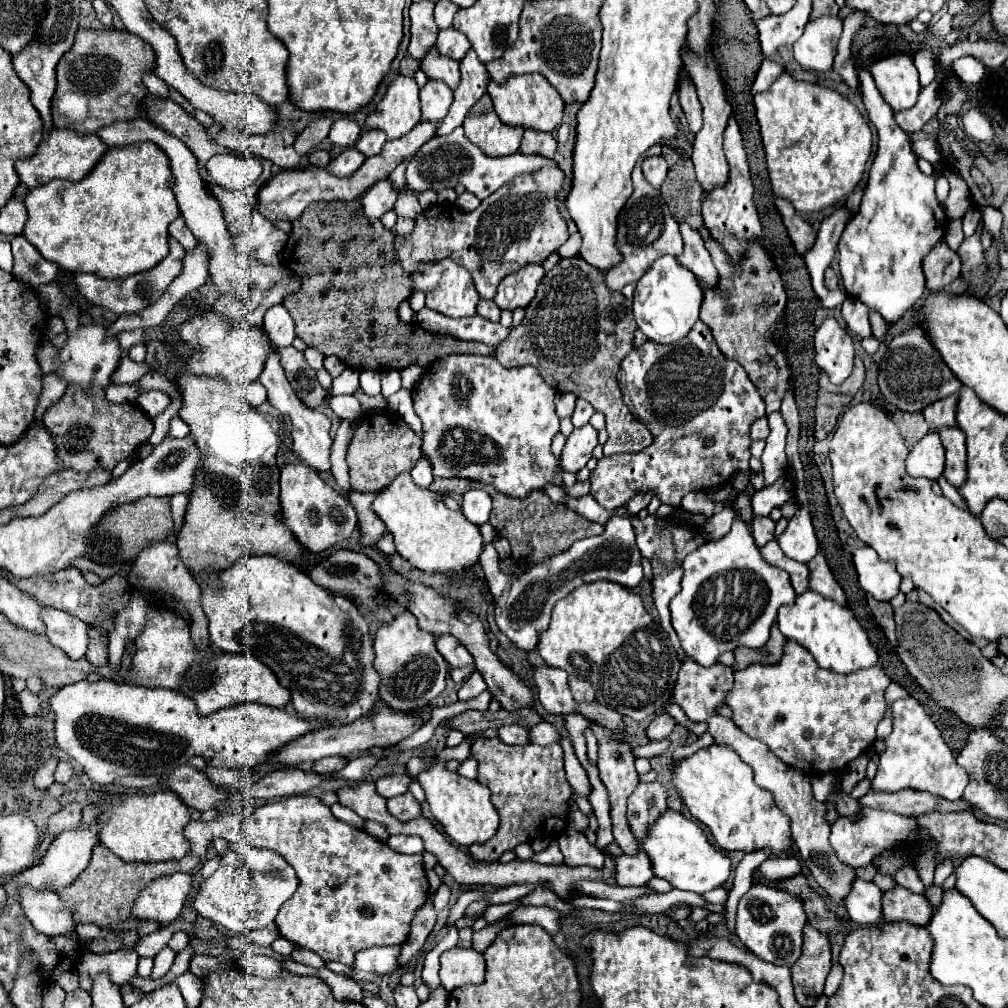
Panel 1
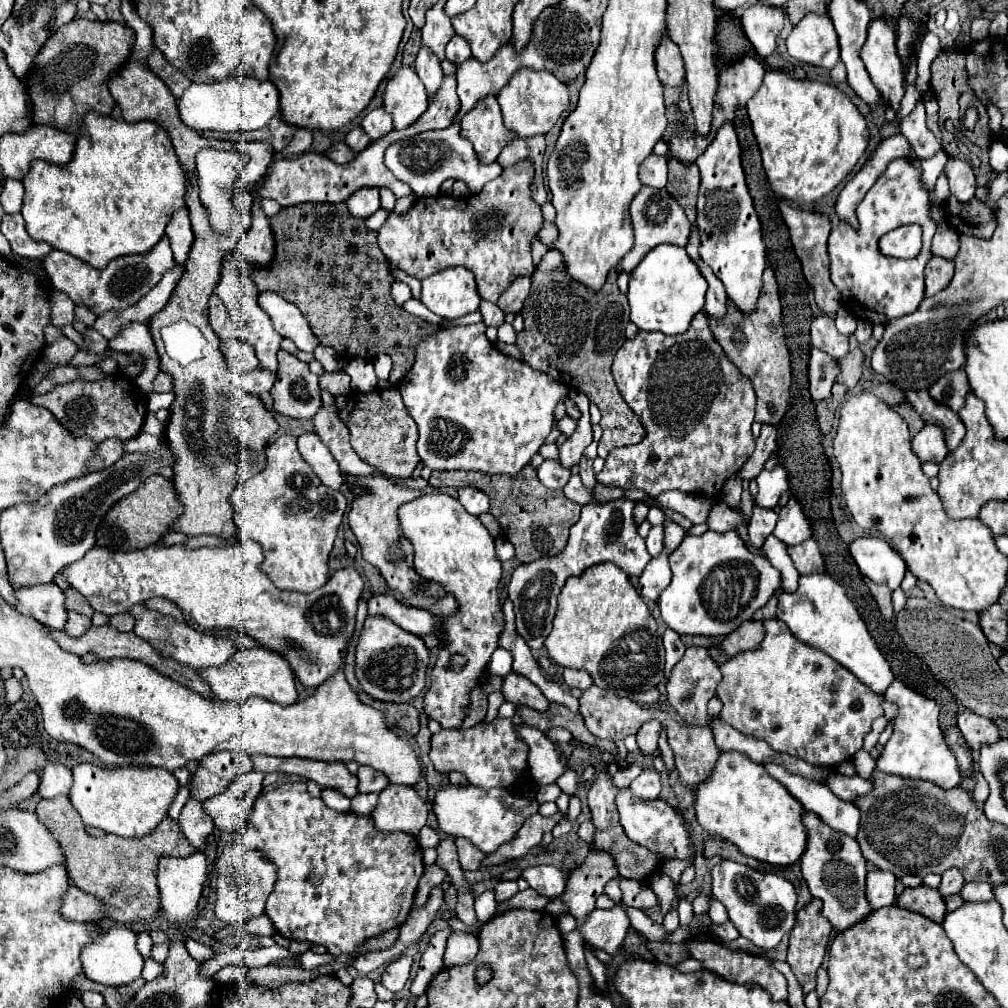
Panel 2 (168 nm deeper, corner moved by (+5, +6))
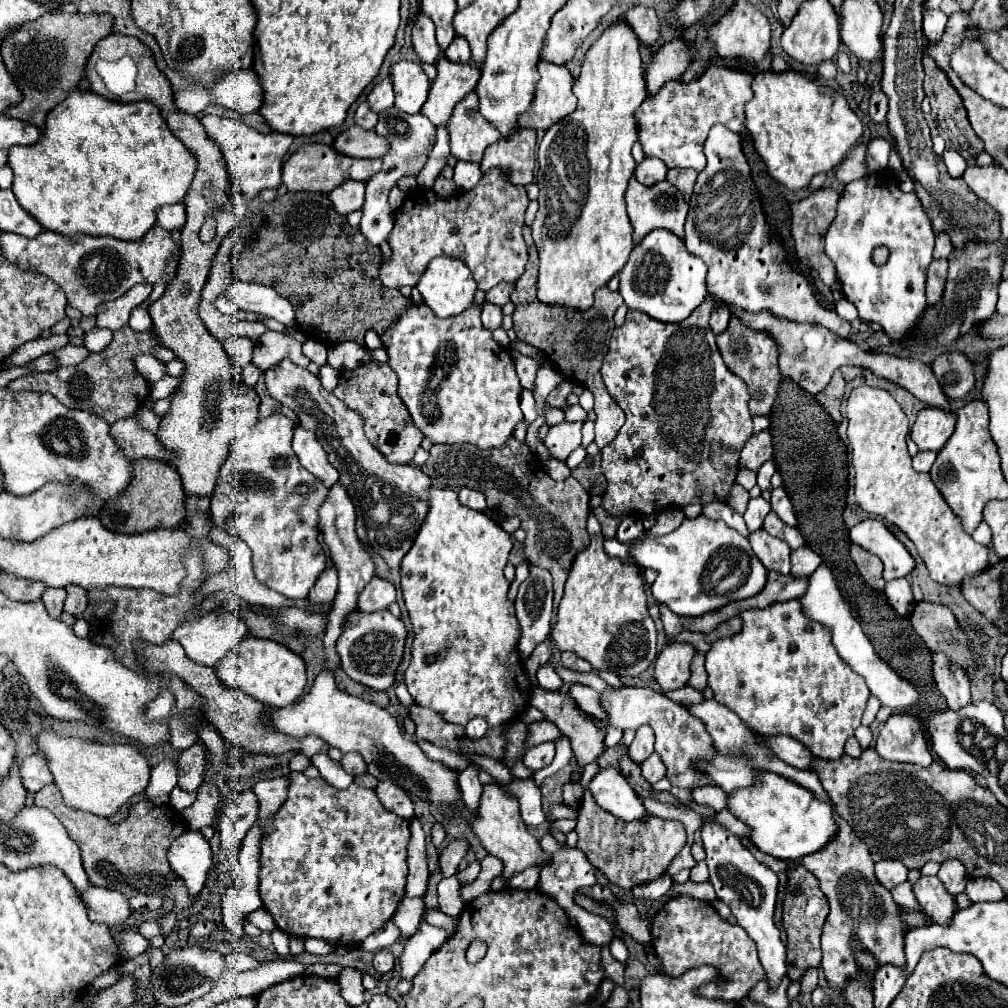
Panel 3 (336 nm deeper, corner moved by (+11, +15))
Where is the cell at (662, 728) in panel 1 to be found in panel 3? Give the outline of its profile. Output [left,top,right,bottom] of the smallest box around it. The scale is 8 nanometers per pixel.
[629,725,655,763]

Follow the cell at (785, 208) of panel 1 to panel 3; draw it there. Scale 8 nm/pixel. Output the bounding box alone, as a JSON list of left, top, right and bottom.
[791,187,839,287]

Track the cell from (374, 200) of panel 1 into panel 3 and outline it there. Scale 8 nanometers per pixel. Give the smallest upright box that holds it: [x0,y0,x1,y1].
[329,181,365,215]

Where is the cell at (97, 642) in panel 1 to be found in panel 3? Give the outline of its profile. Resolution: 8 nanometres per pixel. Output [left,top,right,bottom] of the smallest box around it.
[43,589,67,619]

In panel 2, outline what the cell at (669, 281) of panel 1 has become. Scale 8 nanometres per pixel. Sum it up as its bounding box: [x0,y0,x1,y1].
[629,244,707,334]

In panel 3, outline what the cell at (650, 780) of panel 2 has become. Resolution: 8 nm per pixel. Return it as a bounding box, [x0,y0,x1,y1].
[641,753,665,783]

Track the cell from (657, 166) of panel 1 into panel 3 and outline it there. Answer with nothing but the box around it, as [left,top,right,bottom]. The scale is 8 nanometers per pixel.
[635,157,667,185]

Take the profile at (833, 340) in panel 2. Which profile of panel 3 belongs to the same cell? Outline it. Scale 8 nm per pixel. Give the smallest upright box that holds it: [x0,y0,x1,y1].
[683,125,851,339]

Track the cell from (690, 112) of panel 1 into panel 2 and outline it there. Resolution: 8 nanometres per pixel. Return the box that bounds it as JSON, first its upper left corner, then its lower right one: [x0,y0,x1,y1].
[655,30,685,86]

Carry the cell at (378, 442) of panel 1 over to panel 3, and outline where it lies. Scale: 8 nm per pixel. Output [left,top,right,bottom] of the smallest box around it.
[333,363,423,463]

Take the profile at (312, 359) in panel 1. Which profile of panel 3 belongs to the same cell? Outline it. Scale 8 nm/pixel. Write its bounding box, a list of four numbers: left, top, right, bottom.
[225,281,297,327]

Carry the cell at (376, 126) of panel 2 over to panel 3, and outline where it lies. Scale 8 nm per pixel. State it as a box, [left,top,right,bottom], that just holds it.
[367,79,393,115]

